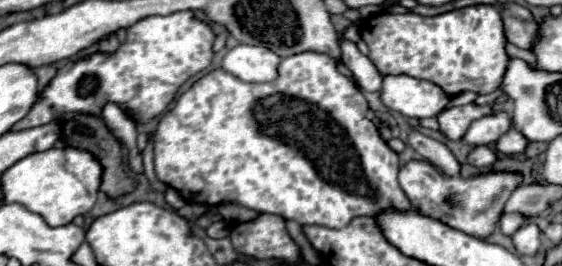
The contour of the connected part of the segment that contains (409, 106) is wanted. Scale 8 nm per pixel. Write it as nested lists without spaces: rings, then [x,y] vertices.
[[[384,76],[382,102],[408,118],[432,118],[438,116],[454,96],[428,80],[412,76]]]

